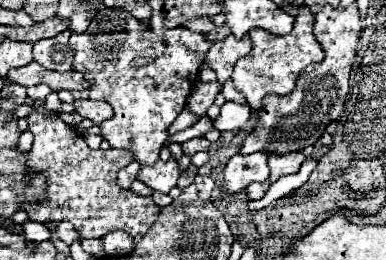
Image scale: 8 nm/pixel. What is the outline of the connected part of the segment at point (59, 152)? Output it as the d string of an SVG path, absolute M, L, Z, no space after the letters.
M43 106L37 108L35 112L31 112L27 116L27 122L29 122L29 132L33 134L33 148L29 152L27 170L33 174L43 172L45 184L47 184L43 200L21 206L21 210L25 210L31 220L41 222L41 224L67 220L81 232L81 238L103 238L107 232L113 232L113 230L123 230L135 238L135 236L143 236L155 224L155 220L159 216L159 206L153 202L153 198L139 196L139 194L127 192L127 190L119 190L119 186L115 182L117 172L133 162L135 156L131 150L123 150L123 148L121 150L117 150L117 148L91 150L77 130L67 126L59 116L50 118L48 114L45 114Z

